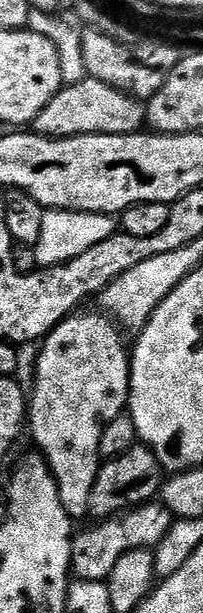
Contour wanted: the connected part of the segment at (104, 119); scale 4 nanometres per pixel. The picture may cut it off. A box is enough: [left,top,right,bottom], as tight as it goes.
[32,77,146,137]

